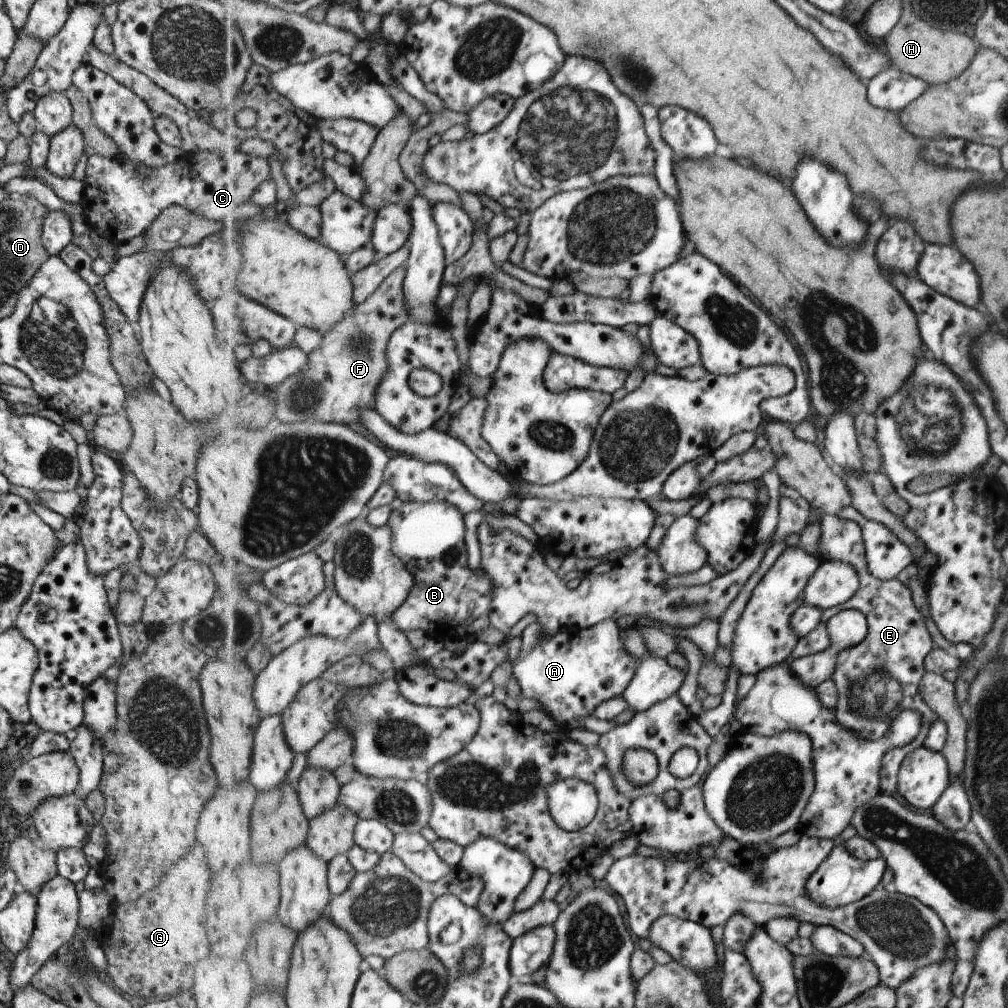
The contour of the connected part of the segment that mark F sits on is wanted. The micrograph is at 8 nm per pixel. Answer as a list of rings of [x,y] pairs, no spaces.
[[[403,266],[395,269],[382,283],[381,286],[367,300],[358,304],[336,327],[323,333],[324,339],[321,346],[310,355],[309,368],[301,373],[287,377],[277,396],[278,409],[276,418],[283,423],[294,423],[297,419],[315,419],[323,422],[351,424],[360,423],[360,414],[365,407],[376,408],[376,388],[380,386],[381,379],[387,375],[388,363],[387,348],[392,334],[411,318],[407,308],[407,296],[404,293],[404,282],[408,269]]]

